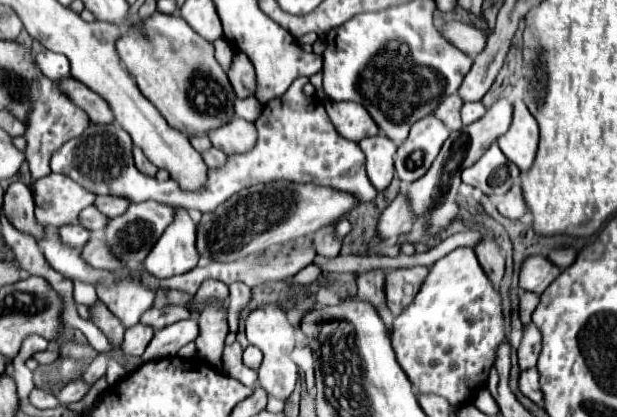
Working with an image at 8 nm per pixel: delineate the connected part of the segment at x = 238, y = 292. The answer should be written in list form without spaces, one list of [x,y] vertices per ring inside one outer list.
[[[230,285],[230,299],[228,299],[228,325],[230,331],[238,331],[240,313],[252,299],[252,289],[248,285]]]

